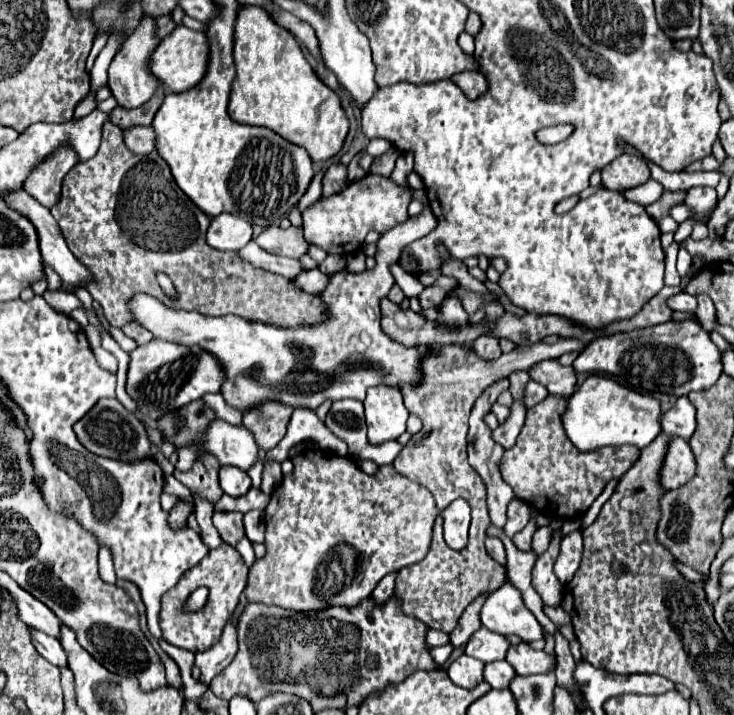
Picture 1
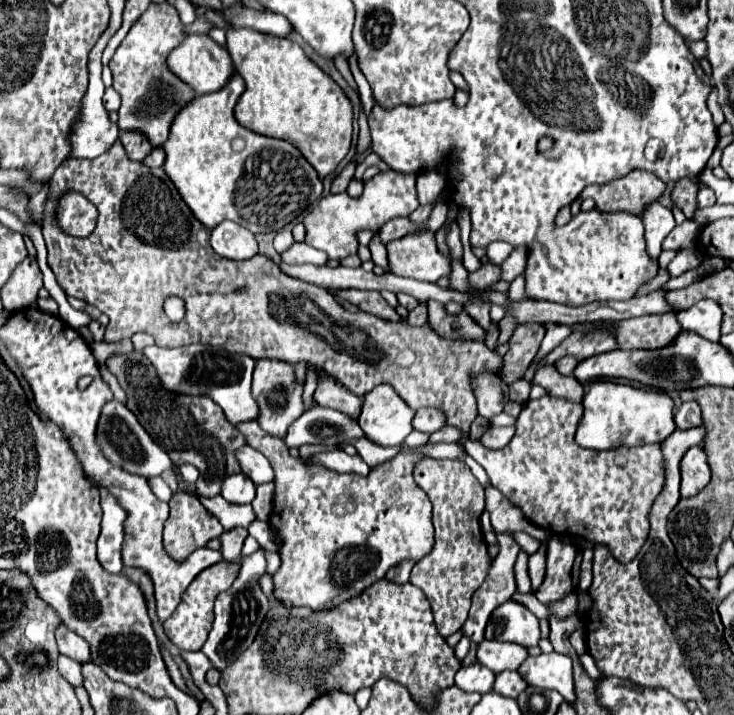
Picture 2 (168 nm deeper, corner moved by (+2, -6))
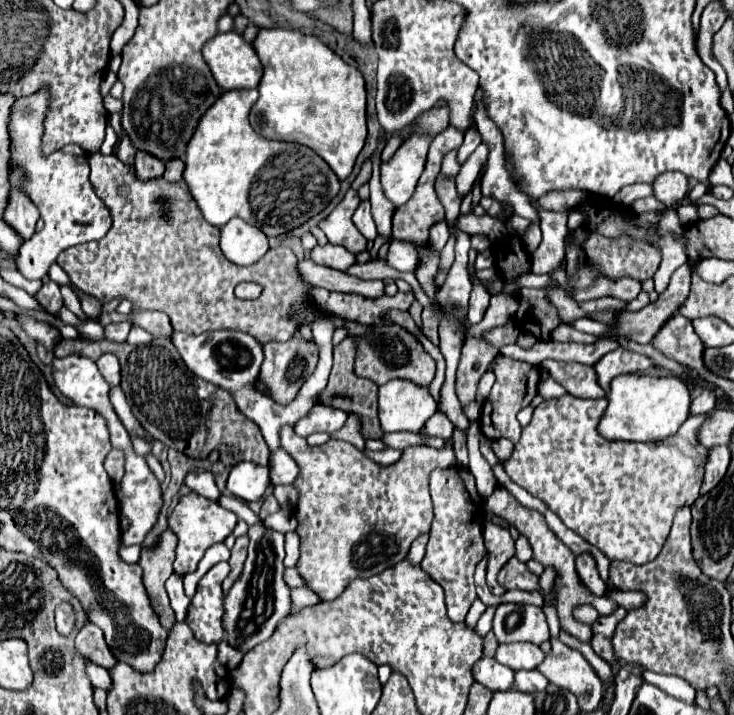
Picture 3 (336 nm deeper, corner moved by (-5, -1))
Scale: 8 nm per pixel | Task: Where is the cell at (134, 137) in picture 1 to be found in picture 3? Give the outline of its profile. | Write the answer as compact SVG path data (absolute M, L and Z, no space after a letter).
M168 160L164 176L166 176L166 180L180 182L182 180L182 170L184 170L184 162L182 160Z

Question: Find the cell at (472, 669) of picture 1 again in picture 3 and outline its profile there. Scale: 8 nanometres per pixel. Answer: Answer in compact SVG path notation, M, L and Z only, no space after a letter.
M480 658L472 666L472 676L476 682L484 684L488 690L510 690L514 682L514 670L498 664L494 658Z

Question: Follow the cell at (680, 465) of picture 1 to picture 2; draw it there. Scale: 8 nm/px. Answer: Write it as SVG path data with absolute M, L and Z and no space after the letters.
M691 447L681 461L681 497L697 495L711 479L711 469L703 447Z

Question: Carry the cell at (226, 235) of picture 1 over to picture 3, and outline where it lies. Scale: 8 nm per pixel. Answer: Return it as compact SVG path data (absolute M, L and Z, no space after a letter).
M232 218L220 228L220 248L230 262L248 266L266 254L268 238L262 230L244 222L242 218Z

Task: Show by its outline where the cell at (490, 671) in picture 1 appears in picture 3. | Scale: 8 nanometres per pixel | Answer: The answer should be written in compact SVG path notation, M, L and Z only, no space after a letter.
M518 670L514 674L514 688L518 692L538 692L548 686L548 680L536 670Z

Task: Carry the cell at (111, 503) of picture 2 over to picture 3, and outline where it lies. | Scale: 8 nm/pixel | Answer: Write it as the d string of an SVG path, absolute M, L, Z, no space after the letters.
M120 544L118 546L118 554L120 554L120 558L124 562L138 562L138 558L140 558L140 546L124 546L124 544Z

